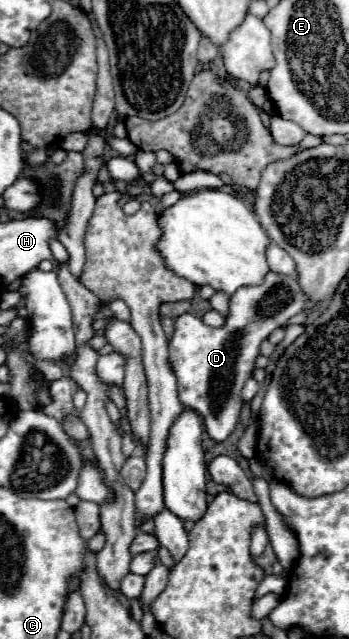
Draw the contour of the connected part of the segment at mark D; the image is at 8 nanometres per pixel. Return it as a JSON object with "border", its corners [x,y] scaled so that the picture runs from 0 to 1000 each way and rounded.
{"border":[[[765,426],[742,448],[691,448],[656,466],[656,491],[633,513],[605,513],[553,491],[501,498],[501,520],[484,532],[484,570],[507,588],[513,626],[582,651],[587,673],[610,692],[650,689],[685,660],[696,635],[691,610],[725,585],[748,535],[788,513],[822,510],[822,501],[874,479],[880,463],[845,432]]]}

